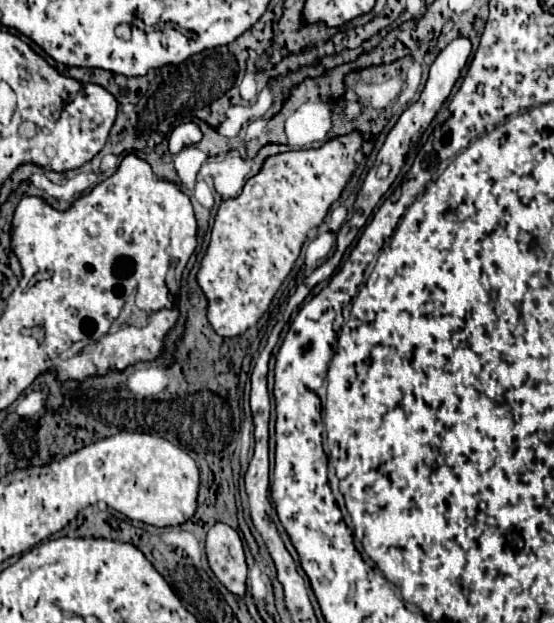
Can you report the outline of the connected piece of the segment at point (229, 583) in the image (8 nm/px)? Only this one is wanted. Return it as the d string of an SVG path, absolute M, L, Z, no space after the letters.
M217 522L207 532L205 552L213 574L223 586L235 596L243 596L248 567L239 534L231 526Z

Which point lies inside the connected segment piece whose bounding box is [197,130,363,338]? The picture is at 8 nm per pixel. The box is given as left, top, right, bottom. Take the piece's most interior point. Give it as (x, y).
(256, 237)

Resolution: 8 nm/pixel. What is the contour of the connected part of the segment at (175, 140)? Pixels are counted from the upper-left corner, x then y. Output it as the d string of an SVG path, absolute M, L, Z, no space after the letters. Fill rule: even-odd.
M195 122L179 124L169 134L169 150L183 150L185 146L197 144L201 140L201 130Z

